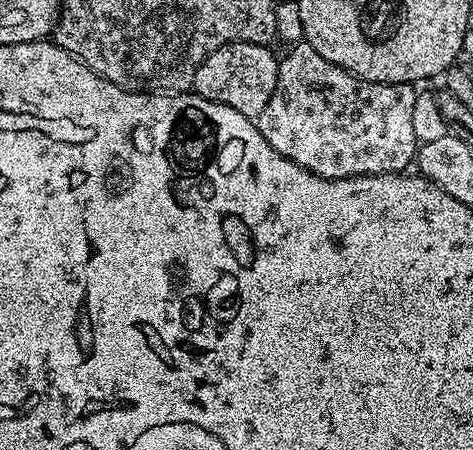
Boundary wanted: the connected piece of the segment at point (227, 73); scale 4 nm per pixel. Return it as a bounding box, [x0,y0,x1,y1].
[192,43,280,117]

